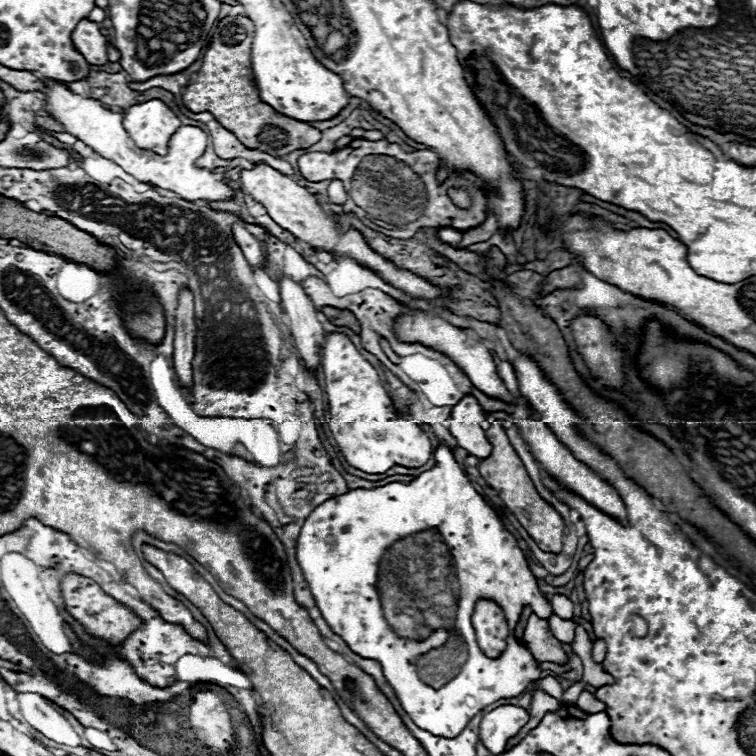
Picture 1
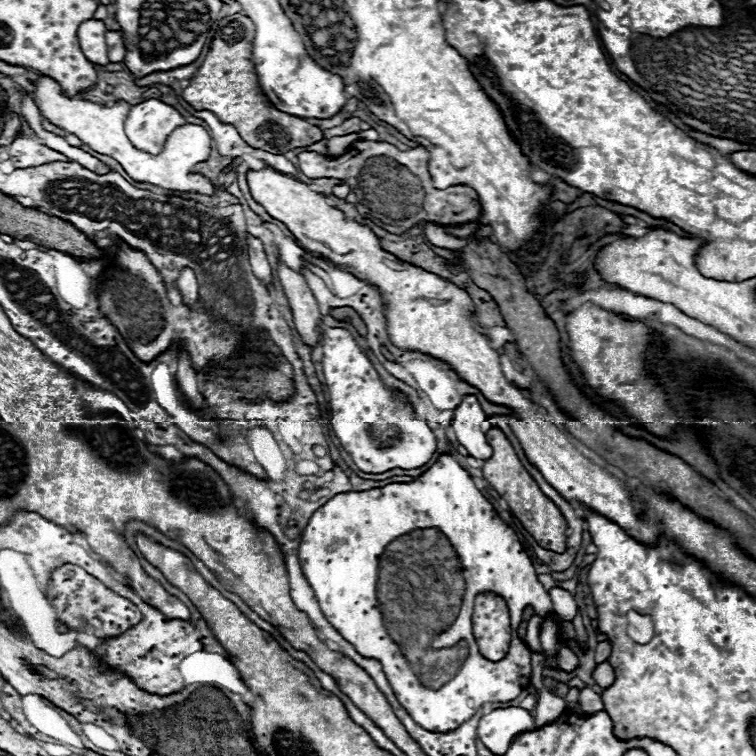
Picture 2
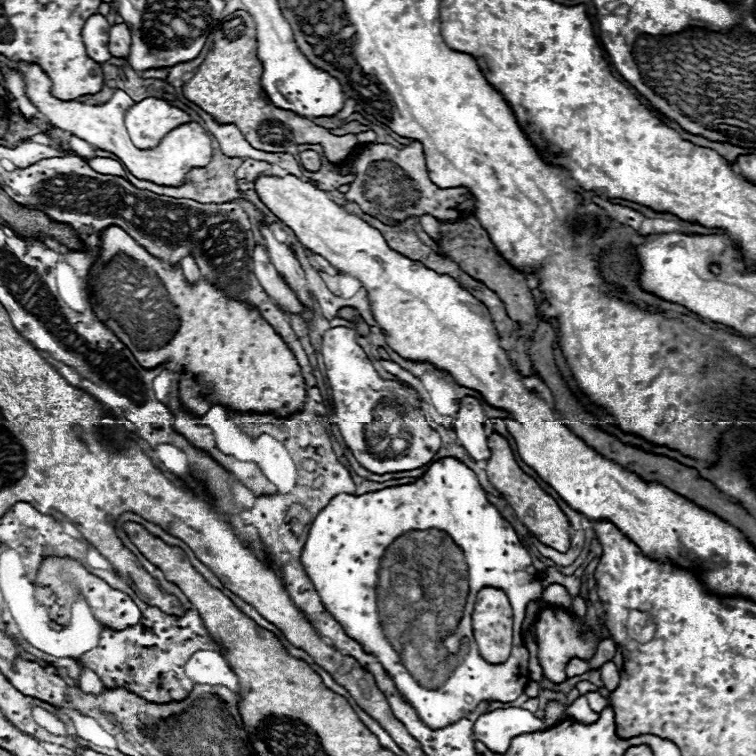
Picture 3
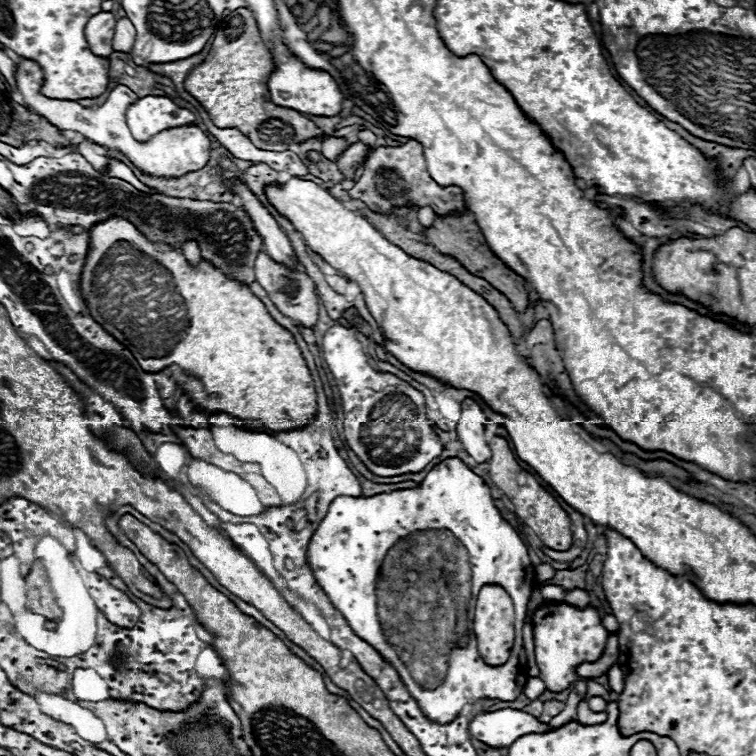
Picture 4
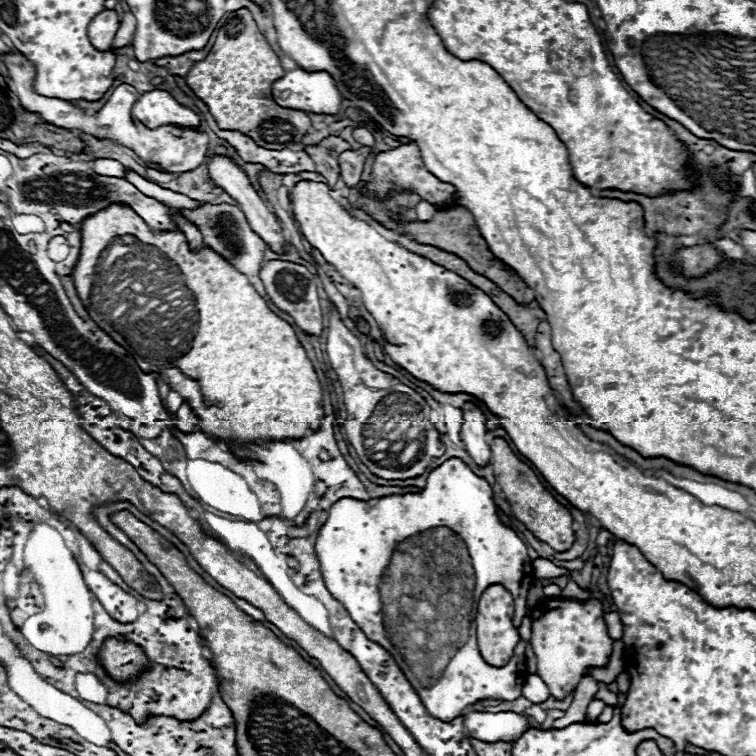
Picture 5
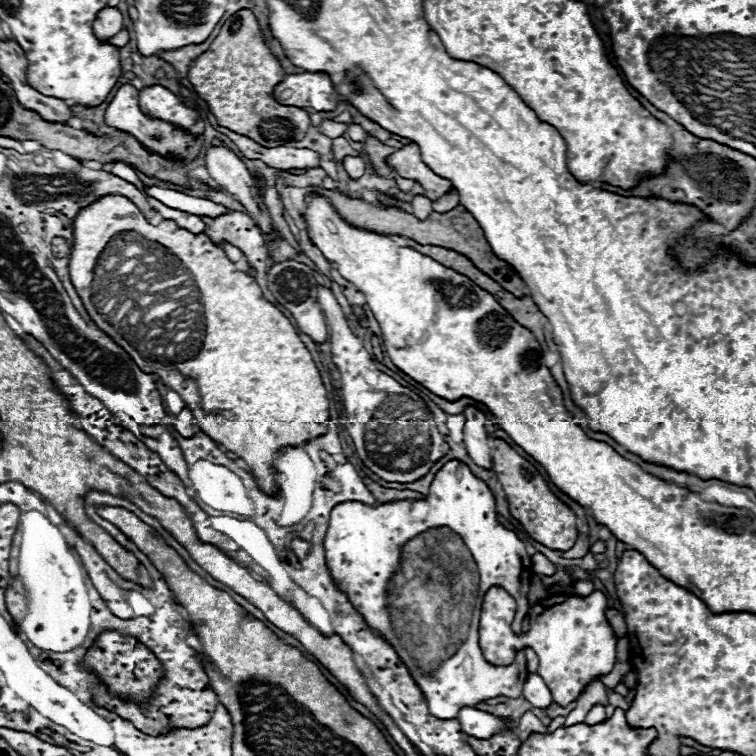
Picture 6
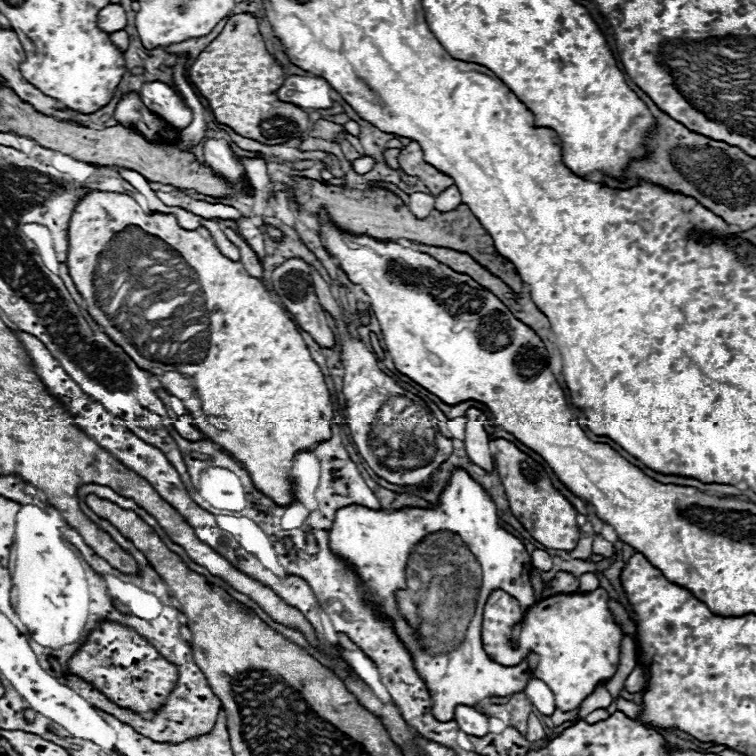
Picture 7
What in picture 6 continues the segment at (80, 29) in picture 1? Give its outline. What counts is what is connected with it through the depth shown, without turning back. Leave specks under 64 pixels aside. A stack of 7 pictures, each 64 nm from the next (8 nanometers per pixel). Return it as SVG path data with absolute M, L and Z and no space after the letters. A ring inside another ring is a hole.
M106 6L104 10L98 12L92 28L100 40L110 40L114 34L118 34L124 28L124 14L118 8Z

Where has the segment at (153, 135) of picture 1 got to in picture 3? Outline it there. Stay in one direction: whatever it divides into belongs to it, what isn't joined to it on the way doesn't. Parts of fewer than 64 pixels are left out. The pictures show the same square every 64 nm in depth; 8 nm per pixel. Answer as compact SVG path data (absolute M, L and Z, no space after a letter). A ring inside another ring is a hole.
M144 98L126 110L126 130L132 142L142 150L158 146L168 130L184 122L190 122L184 110L158 98Z

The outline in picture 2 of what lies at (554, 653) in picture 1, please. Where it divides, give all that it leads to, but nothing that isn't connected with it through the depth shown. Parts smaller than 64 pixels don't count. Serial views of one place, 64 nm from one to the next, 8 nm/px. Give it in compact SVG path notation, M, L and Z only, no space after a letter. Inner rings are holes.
M532 616L530 622L528 622L526 638L524 638L524 642L536 652L542 652L542 648L540 648L540 624L542 624L542 618L540 616ZM562 648L562 650L560 650L558 664L560 664L560 668L562 668L564 672L574 672L574 670L580 666L578 656L576 656L572 650L568 650L568 648Z

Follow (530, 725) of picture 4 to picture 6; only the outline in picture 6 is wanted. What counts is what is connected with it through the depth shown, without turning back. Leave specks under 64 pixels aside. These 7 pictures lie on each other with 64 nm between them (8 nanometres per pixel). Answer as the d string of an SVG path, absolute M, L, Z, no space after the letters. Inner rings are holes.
M464 706L464 708L458 712L456 718L458 718L462 730L464 730L468 736L474 736L474 738L480 738L480 740L486 740L486 738L494 736L496 732L500 732L498 724L502 724L500 718L496 718L496 716L488 714L488 712L470 708L470 706Z

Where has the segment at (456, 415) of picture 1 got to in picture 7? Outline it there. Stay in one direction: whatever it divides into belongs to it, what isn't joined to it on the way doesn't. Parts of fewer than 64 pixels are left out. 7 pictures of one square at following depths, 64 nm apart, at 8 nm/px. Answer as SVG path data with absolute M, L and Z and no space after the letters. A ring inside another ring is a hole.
M468 420L466 422L466 454L470 456L470 460L474 464L478 464L480 468L484 468L486 472L492 472L494 470L494 458L488 450L488 434L486 430L480 426L480 422L474 422L474 420Z

